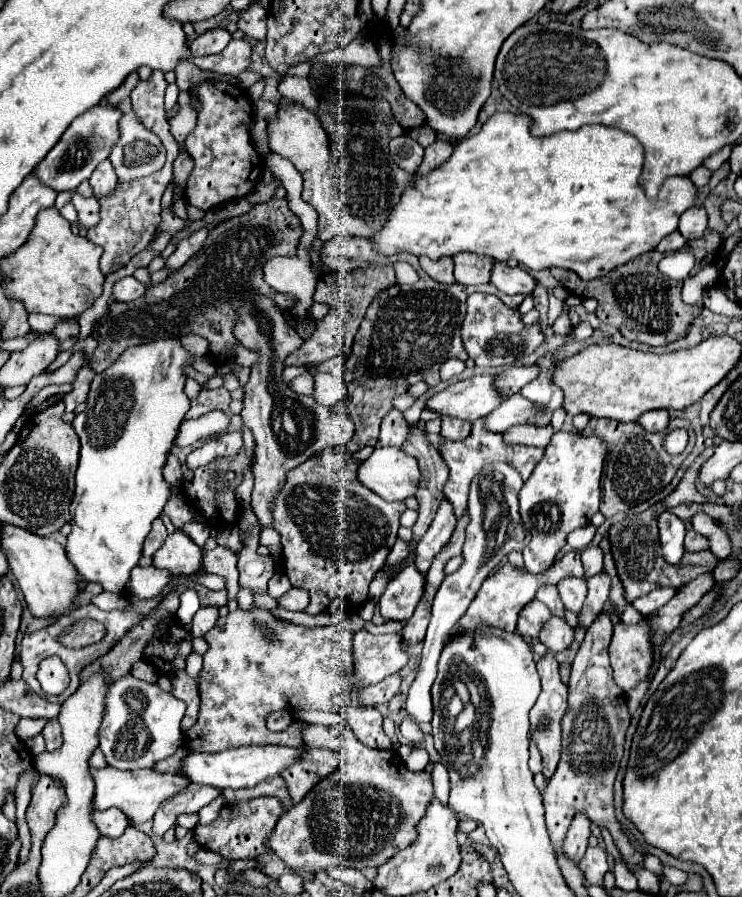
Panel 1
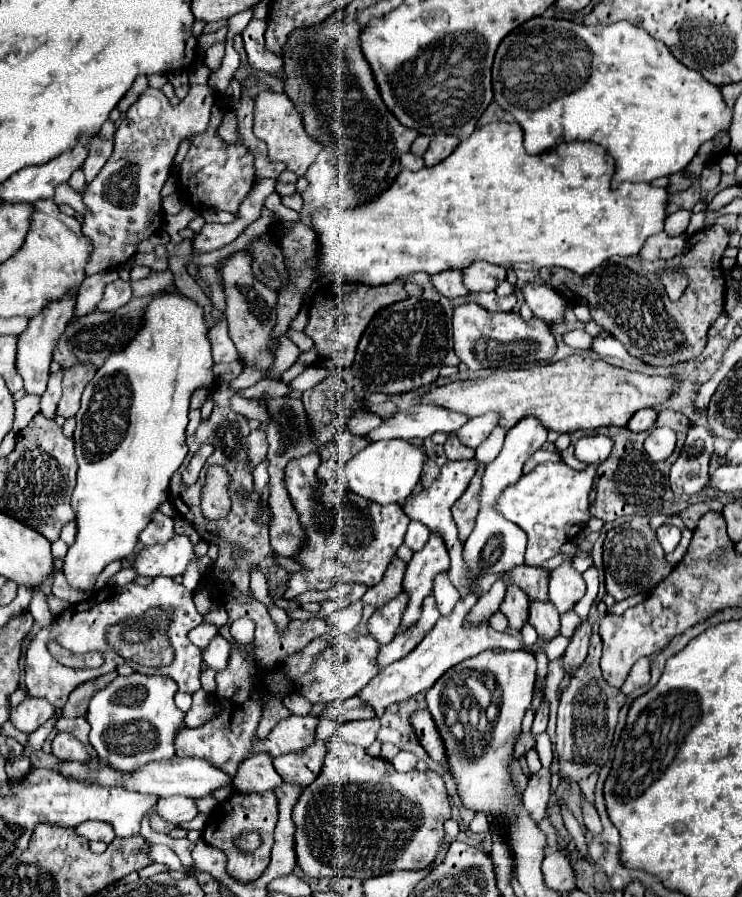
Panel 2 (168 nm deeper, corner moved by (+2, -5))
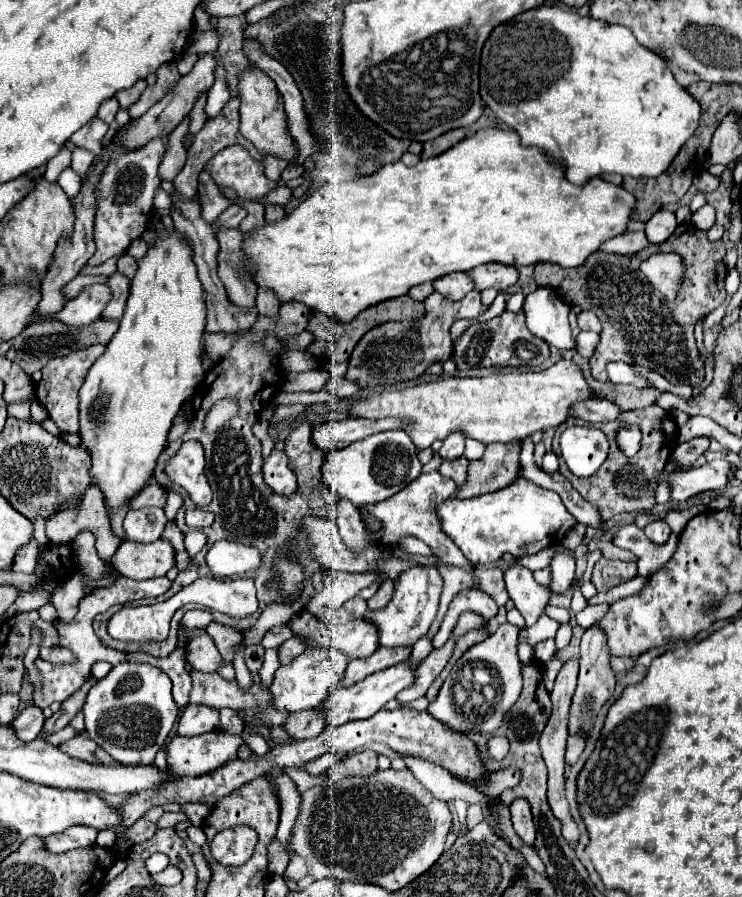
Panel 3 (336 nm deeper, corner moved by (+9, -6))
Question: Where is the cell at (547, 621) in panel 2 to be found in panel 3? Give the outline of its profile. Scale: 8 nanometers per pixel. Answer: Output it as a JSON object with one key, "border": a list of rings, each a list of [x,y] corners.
{"border":[[[512,564],[504,572],[504,582],[514,606],[524,616],[526,626],[536,624],[538,618],[544,614],[546,606],[550,604],[550,590],[538,584],[532,578],[532,572],[520,564]]]}

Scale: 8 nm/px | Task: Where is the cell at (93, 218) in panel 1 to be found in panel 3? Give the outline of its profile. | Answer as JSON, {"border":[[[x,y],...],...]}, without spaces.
{"border":[[[64,146],[64,148],[60,150],[60,154],[54,156],[54,158],[46,164],[44,178],[46,178],[48,182],[56,182],[58,176],[60,176],[68,166],[70,166],[70,150]]]}

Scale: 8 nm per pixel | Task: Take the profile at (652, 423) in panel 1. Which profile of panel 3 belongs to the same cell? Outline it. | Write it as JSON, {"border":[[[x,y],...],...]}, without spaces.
{"border":[[[594,398],[594,400],[588,400],[584,404],[576,404],[572,408],[574,416],[576,418],[582,418],[586,422],[592,422],[592,424],[602,424],[602,422],[610,422],[610,420],[618,420],[618,416],[624,412],[618,404],[610,402],[610,400],[604,400],[604,398]]]}

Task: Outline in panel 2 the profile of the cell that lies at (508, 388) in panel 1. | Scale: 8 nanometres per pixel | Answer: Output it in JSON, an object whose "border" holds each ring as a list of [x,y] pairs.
{"border":[[[569,355],[561,361],[549,363],[549,365],[539,365],[533,369],[517,369],[517,371],[497,371],[489,377],[483,379],[467,379],[467,381],[453,381],[441,387],[433,387],[429,391],[425,391],[419,397],[419,403],[431,403],[431,405],[439,405],[447,411],[457,411],[471,417],[483,415],[487,411],[495,411],[499,413],[499,427],[503,427],[505,431],[509,431],[511,427],[515,427],[521,419],[525,417],[535,417],[541,421],[541,425],[547,431],[557,431],[557,433],[569,433],[575,429],[597,429],[597,427],[605,427],[605,425],[617,425],[617,427],[625,427],[627,421],[631,419],[631,415],[639,409],[645,407],[655,407],[657,403],[663,403],[669,399],[673,385],[677,385],[677,381],[673,381],[673,377],[649,377],[643,373],[633,373],[627,369],[617,369],[607,365],[601,359],[591,359],[591,357],[583,357],[583,355]]]}

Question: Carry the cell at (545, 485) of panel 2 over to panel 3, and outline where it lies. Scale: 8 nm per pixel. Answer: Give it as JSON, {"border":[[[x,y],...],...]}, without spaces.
{"border":[[[514,480],[510,486],[506,486],[498,492],[482,494],[482,496],[468,498],[468,500],[450,498],[450,500],[446,500],[446,504],[438,506],[438,516],[442,522],[442,530],[458,544],[458,548],[464,552],[464,556],[476,564],[494,562],[506,552],[510,552],[516,560],[524,558],[526,554],[536,554],[546,546],[560,544],[566,538],[566,534],[576,526],[574,516],[570,512],[566,512],[566,506],[562,504],[560,496],[556,492],[540,488],[538,484],[534,484],[530,480]]]}

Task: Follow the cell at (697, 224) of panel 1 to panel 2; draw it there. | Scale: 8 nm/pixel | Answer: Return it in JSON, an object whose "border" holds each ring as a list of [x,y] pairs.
{"border":[[[679,209],[675,213],[671,213],[667,219],[665,219],[665,233],[667,235],[681,235],[685,233],[687,225],[689,225],[689,217],[691,217],[691,211],[685,211],[685,209]]]}

